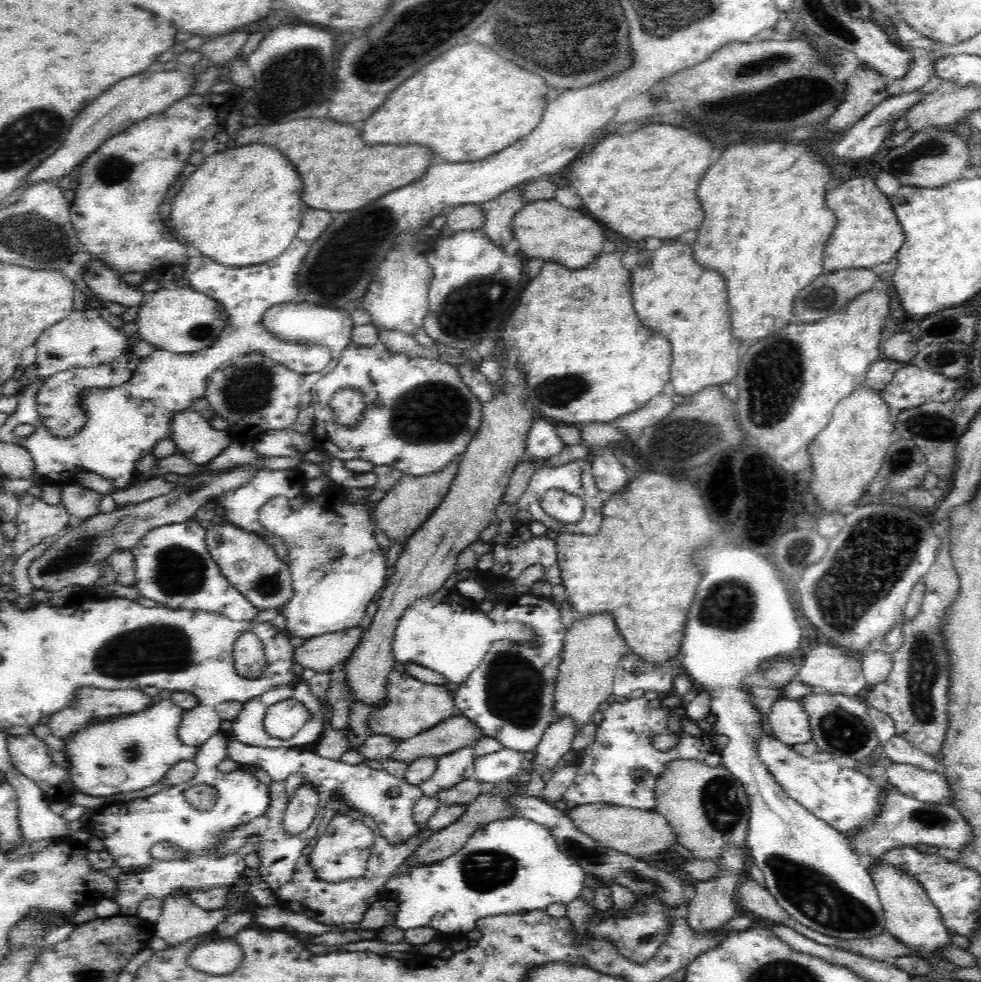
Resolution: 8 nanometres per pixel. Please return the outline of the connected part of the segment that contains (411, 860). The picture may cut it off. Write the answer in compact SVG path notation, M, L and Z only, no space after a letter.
M508 780L507 782L495 784L495 787L489 793L478 795L469 804L468 810L464 812L464 816L461 816L456 822L449 824L446 828L432 834L430 840L426 840L412 856L408 856L403 867L408 868L416 863L429 863L430 861L450 856L452 853L455 853L458 849L462 848L469 839L469 836L472 836L473 832L481 829L485 824L492 822L492 820L516 817L518 809L516 809L516 805L510 801L514 800L516 796L521 796L521 798L528 796L527 783L512 782L511 780Z

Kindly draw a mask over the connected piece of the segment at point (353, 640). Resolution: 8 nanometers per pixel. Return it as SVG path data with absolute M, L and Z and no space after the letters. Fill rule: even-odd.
M360 626L346 628L340 632L330 632L308 638L293 650L294 664L316 673L328 673L332 668L346 661L360 645L363 636Z

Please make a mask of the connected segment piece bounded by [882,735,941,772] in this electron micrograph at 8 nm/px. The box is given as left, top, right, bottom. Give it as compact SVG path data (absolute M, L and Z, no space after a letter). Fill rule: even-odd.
M896 735L882 745L887 754L887 761L913 764L926 772L941 770L939 758L920 752L900 736Z

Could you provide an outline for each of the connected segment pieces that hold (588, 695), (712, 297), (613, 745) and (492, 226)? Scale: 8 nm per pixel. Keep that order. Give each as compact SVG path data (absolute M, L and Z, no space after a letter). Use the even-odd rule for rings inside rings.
M598 612L574 620L561 642L561 661L554 692L556 718L576 717L578 730L590 724L599 705L612 695L615 669L620 660L630 653L632 647L621 636L612 612Z
M684 242L663 243L658 250L640 252L640 262L632 271L632 296L636 300L636 310L652 328L668 332L672 340L672 364L669 389L685 398L692 396L701 388L710 385L722 385L734 381L740 366L740 348L742 339L734 335L730 306L728 306L728 284L726 278L710 268L704 268L694 258L694 248Z
M643 697L628 699L622 703L616 701L610 703L609 708L603 712L604 719L598 725L594 740L576 756L574 762L577 767L576 776L563 796L563 800L570 806L608 803L654 810L655 784L668 761L696 759L709 765L720 764L721 752L718 748L714 748L716 744L711 738L711 733L700 729L696 722L689 720L684 707L680 705L673 708L652 708L648 702L648 698ZM658 734L679 734L680 742L674 748L658 750L652 746L652 736L658 736Z
M522 186L512 188L494 200L479 204L485 216L482 228L484 236L497 244L500 250L504 250L514 240L511 220L515 212L526 204L520 197L520 188Z

